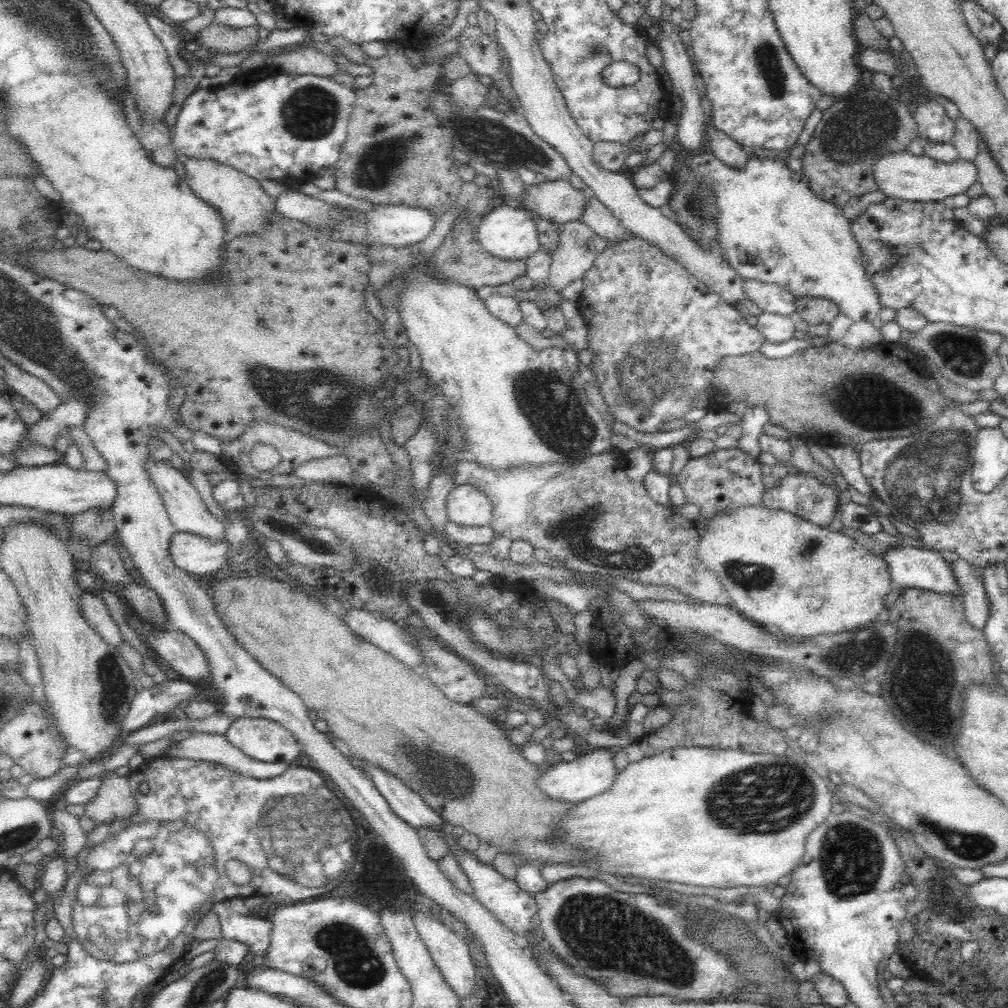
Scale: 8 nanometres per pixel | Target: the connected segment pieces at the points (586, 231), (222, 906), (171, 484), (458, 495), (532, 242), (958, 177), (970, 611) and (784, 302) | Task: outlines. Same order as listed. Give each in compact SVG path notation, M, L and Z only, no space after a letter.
M573 220L561 224L558 248L553 251L548 286L561 292L594 264L596 257L608 246L608 242L595 234L585 222Z
M229 900L214 904L212 910L220 917L222 938L243 942L252 956L252 968L268 968L264 956L270 946L272 923L232 911Z
M148 457L145 462L145 471L164 501L166 512L178 532L212 539L226 539L224 522L208 510L196 487L187 479L184 470L176 469L170 461L154 461Z
M460 484L448 494L446 514L450 522L460 526L486 526L491 523L492 505L475 486Z
M498 203L474 224L478 242L490 255L496 257L508 260L529 258L539 250L538 232L530 214L528 210L515 209Z
M914 149L885 154L876 162L873 174L879 185L878 190L886 193L886 196L914 202L940 201L948 196L964 194L978 181L979 176L975 162L958 158L956 162L947 164L917 153Z
M958 558L950 562L950 569L954 571L959 590L963 595L960 598L965 611L966 621L976 630L982 631L988 616L990 616L990 602L985 595L983 582L976 577L976 569L967 560Z
M744 279L744 291L746 291L746 297L750 297L754 305L760 307L762 312L794 316L796 297L781 286L759 280Z

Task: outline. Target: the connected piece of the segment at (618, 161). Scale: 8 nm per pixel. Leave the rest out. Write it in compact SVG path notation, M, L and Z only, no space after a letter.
M643 136L634 138L634 141L624 143L614 143L599 141L594 147L595 164L608 171L626 171L626 158L639 146Z

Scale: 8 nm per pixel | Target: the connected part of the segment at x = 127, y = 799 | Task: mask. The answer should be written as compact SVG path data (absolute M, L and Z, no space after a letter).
M117 774L103 775L102 786L96 796L86 802L85 816L94 823L111 824L136 814L136 799L132 796L126 777Z

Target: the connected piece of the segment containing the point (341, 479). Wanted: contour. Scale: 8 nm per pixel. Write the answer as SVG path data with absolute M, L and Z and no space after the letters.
M334 455L303 462L296 467L293 474L306 481L320 481L326 484L350 484L352 479L352 465L348 457Z

